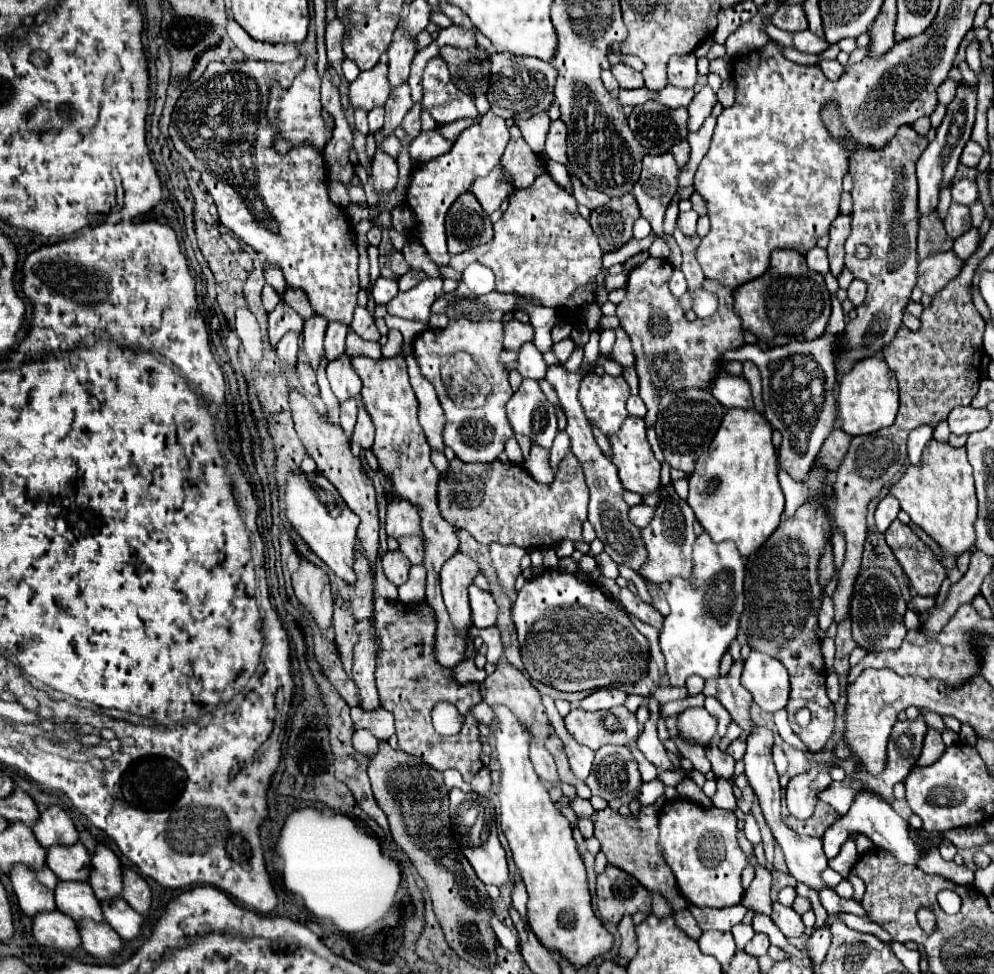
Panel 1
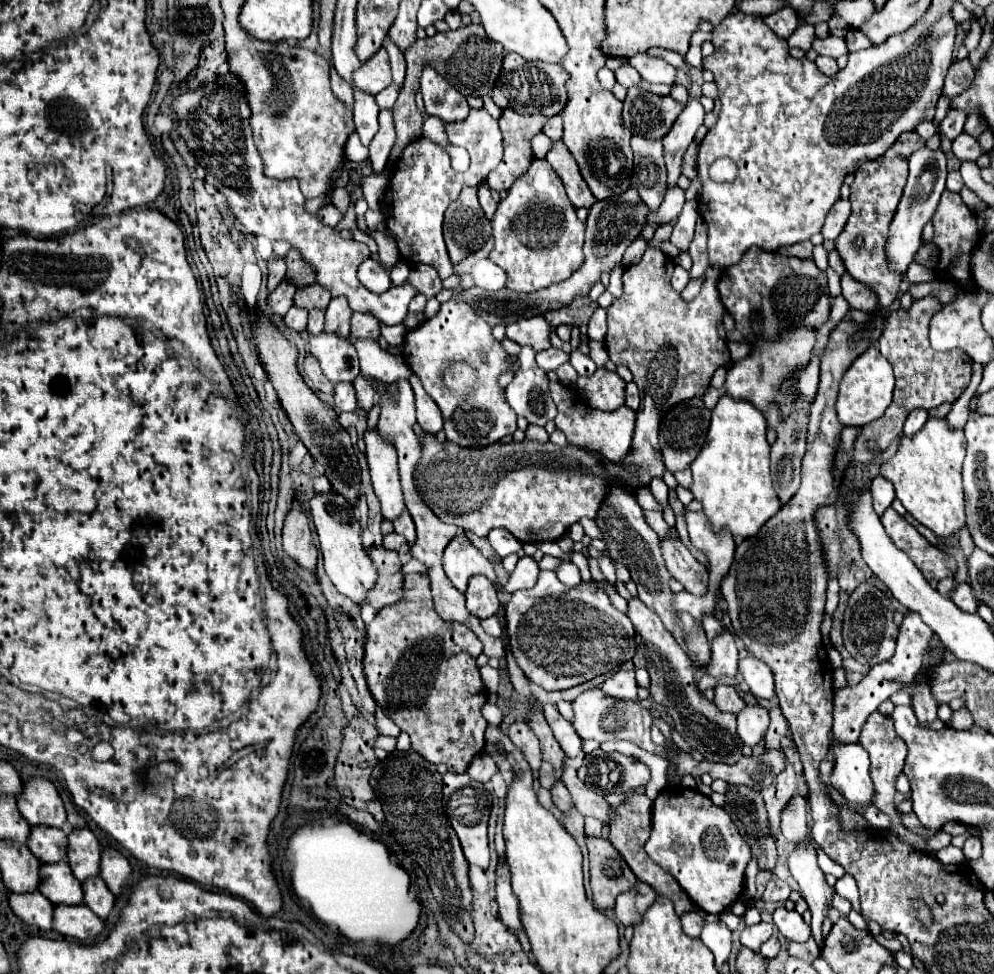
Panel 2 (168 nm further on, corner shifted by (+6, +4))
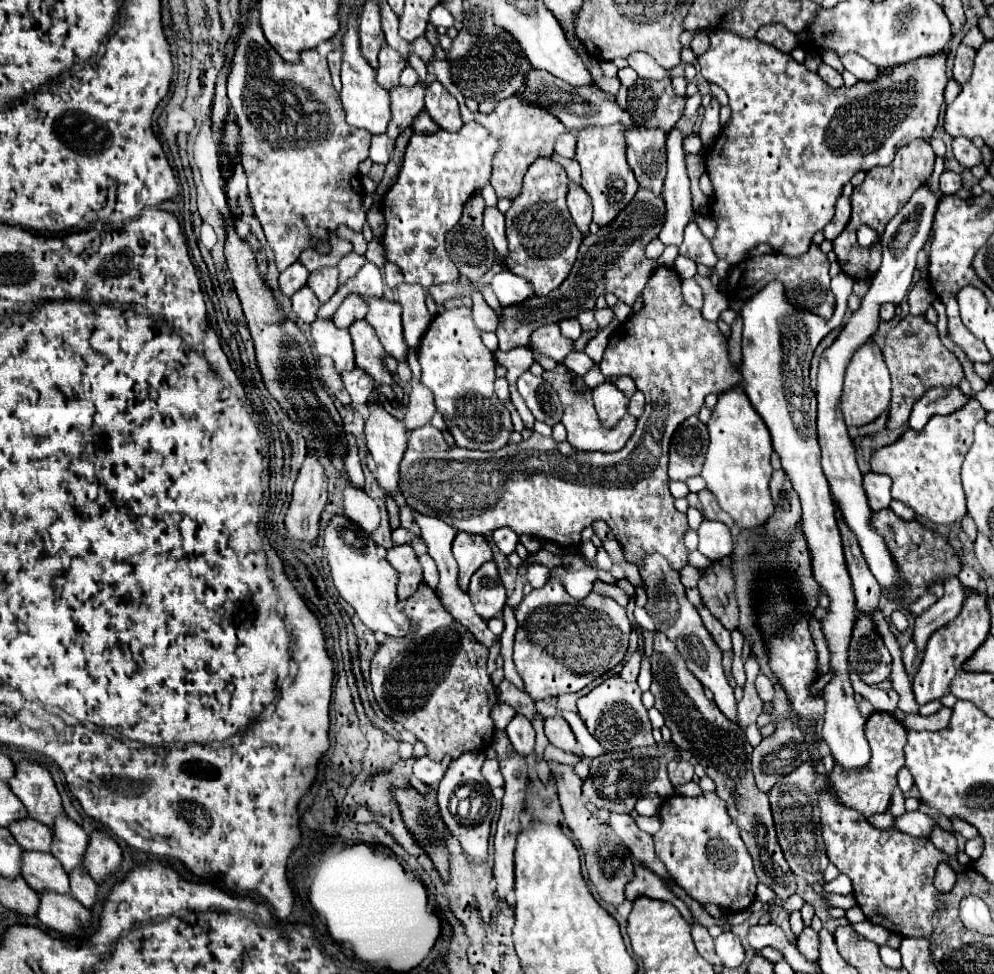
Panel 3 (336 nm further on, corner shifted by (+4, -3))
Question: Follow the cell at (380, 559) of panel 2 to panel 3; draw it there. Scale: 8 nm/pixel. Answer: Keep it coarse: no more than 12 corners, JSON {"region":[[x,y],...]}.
{"region":[[411,546],[387,550],[387,562],[399,572],[397,598],[407,598],[423,582]]}

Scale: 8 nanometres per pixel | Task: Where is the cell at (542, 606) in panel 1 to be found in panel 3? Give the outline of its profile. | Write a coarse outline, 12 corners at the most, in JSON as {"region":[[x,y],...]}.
{"region":[[557,578],[525,596],[513,662],[533,700],[621,664],[631,622]]}

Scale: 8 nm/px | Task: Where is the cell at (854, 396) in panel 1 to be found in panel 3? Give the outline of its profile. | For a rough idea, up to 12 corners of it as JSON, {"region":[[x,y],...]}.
{"region":[[875,342],[845,372],[841,410],[857,428],[891,402],[889,370]]}

